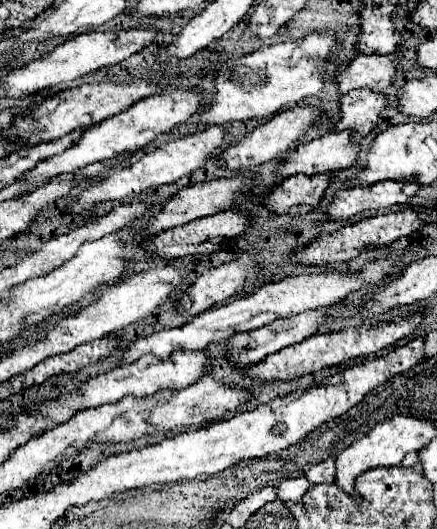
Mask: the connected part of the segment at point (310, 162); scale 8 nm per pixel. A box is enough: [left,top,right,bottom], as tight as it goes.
[277,129,361,177]

